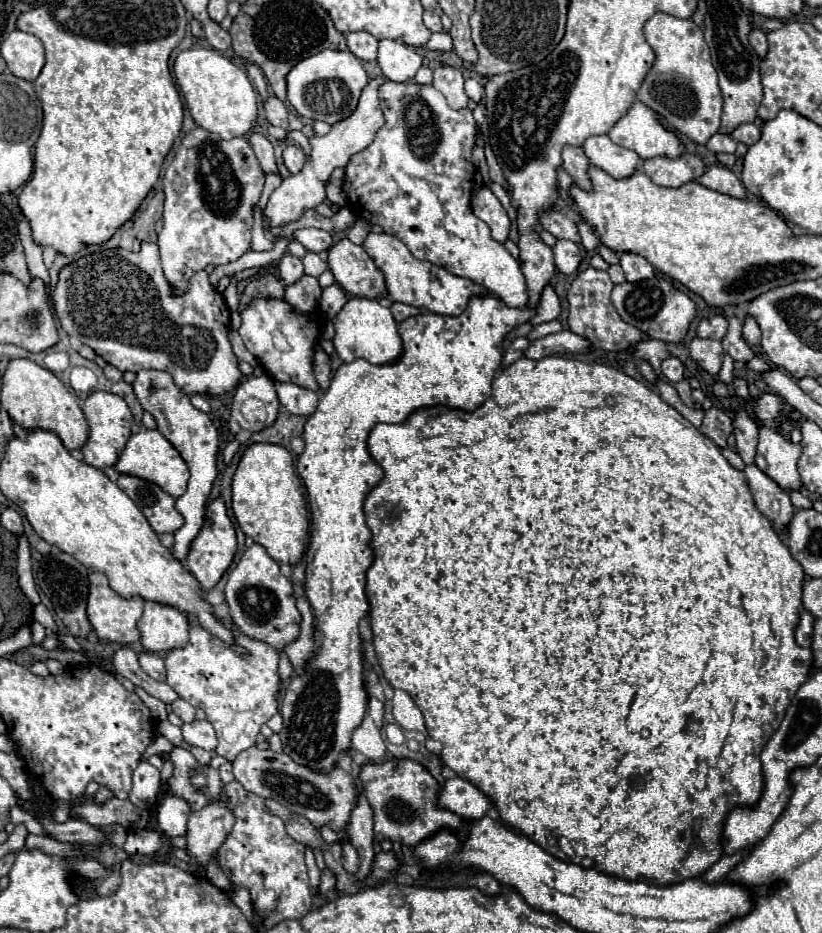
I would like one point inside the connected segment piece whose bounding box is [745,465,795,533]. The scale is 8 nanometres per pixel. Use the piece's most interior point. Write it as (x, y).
(774, 503)

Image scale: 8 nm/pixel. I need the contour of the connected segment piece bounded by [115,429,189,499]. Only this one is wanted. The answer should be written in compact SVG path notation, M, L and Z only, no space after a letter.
M141 429L139 433L131 435L125 449L119 455L119 461L115 463L115 469L119 473L129 473L129 475L147 479L151 483L157 483L161 489L165 489L175 499L187 491L189 467L179 455L179 451L157 429Z

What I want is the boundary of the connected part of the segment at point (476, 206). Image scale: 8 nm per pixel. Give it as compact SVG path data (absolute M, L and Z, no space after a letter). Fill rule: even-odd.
M483 185L477 191L473 191L471 209L479 219L483 219L491 227L491 235L493 235L495 241L499 241L499 243L507 241L509 229L511 229L511 221L507 217L507 211L499 203L499 199L491 193L489 187Z

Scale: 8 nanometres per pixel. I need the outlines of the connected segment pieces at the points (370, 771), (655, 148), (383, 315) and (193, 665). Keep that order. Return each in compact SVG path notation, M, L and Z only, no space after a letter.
M389 759L383 763L365 763L359 779L375 813L375 839L379 843L397 841L407 847L417 847L421 841L433 837L441 829L453 831L459 837L459 843L465 843L469 837L471 823L465 817L439 807L439 783L419 761Z
M635 101L627 115L621 117L607 135L613 143L635 151L641 159L677 159L685 153L681 139L673 131L667 131L659 123L659 115L641 101Z
M349 297L349 301L343 305L343 309L335 315L331 323L335 327L335 337L333 337L335 351L345 363L359 359L359 357L375 365L393 363L403 351L403 343L397 333L397 323L391 311L387 307L381 307L375 299Z
M193 625L189 629L189 643L165 655L167 685L171 685L181 699L189 701L193 707L201 707L207 713L207 721L215 727L219 739L215 751L229 761L255 745L261 725L265 725L277 713L275 695L281 689L277 673L279 651L263 641L243 635L241 631L237 633L237 629L235 639L247 649L245 657L237 655L233 647L209 635L203 627Z

